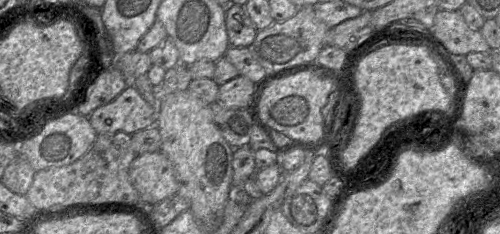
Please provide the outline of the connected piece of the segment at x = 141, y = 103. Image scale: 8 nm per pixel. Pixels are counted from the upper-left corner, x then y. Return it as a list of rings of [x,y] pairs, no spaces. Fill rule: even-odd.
[[[128,85],[114,100],[96,108],[88,118],[97,134],[125,132],[132,135],[156,125],[157,109],[134,86]]]

